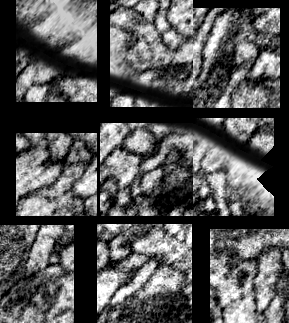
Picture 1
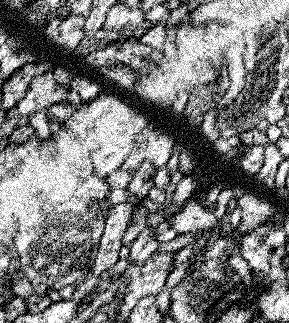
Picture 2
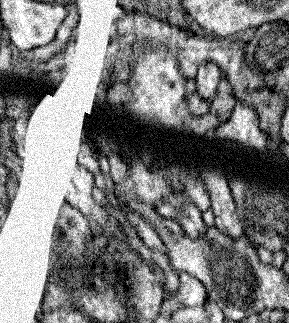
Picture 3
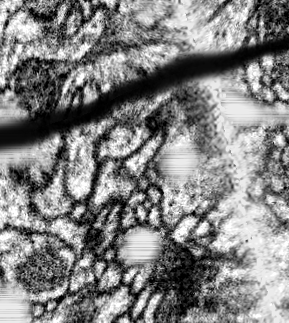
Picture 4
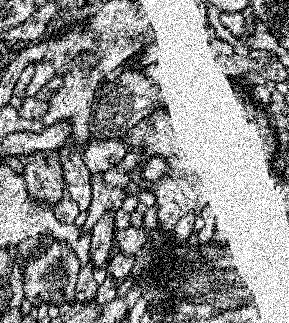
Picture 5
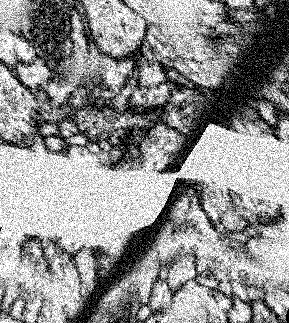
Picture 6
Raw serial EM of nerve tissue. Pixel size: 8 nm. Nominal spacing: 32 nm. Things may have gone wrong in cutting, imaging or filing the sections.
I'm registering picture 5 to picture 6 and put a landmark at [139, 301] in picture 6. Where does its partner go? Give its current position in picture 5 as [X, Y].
[126, 276]

